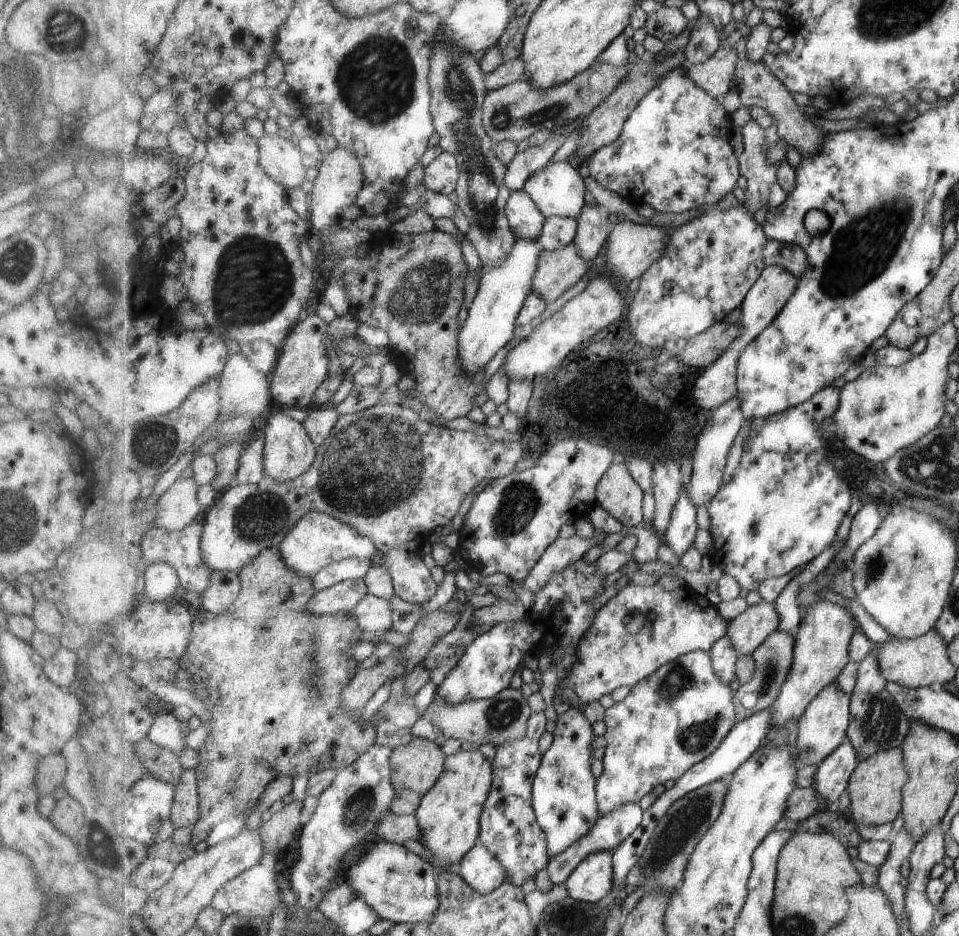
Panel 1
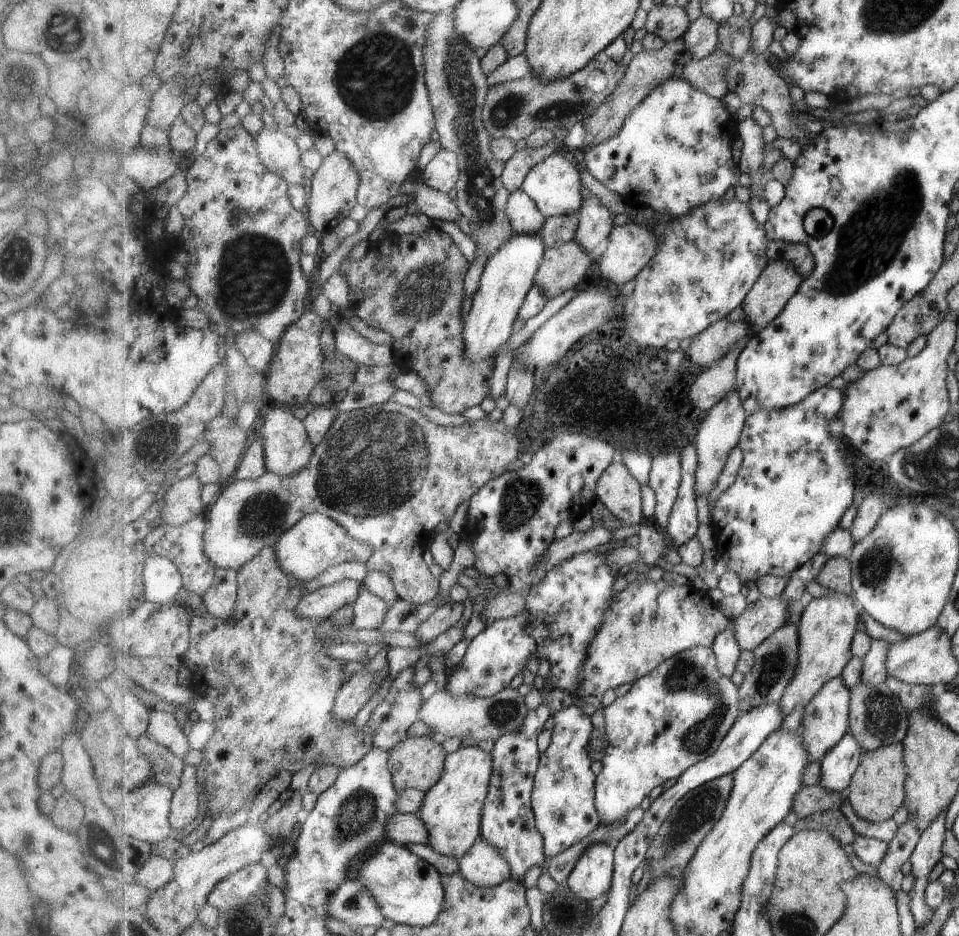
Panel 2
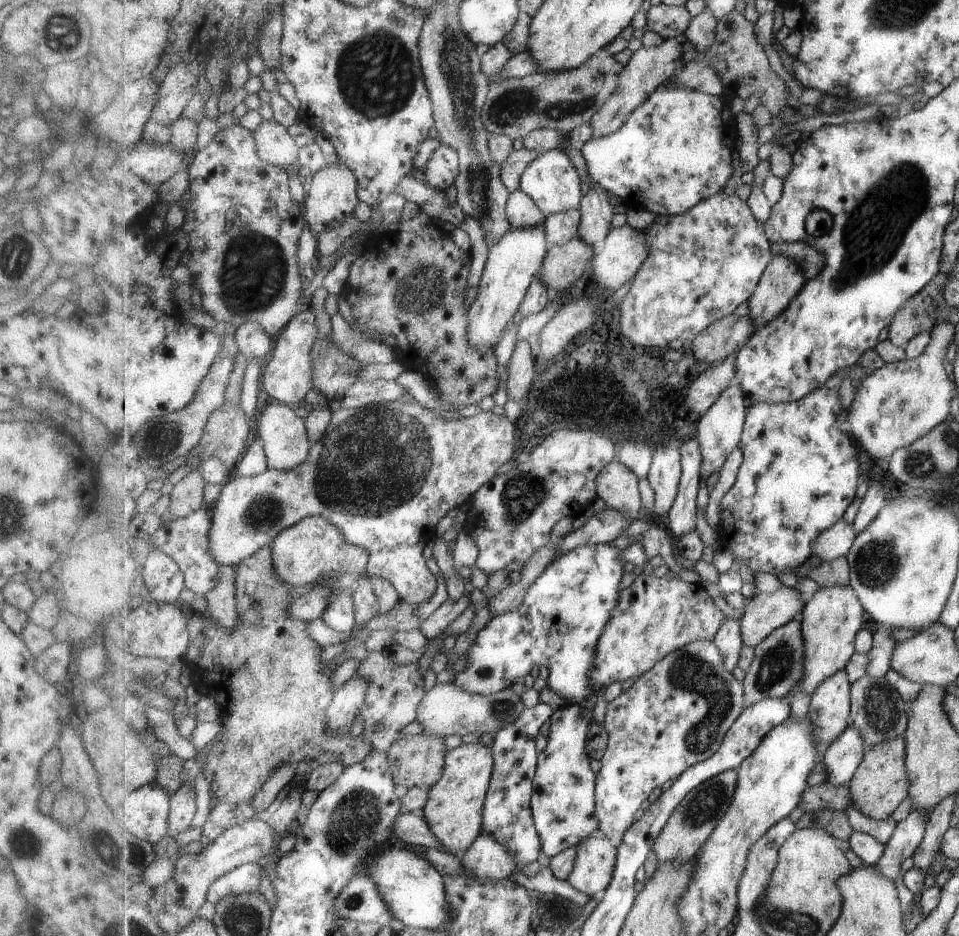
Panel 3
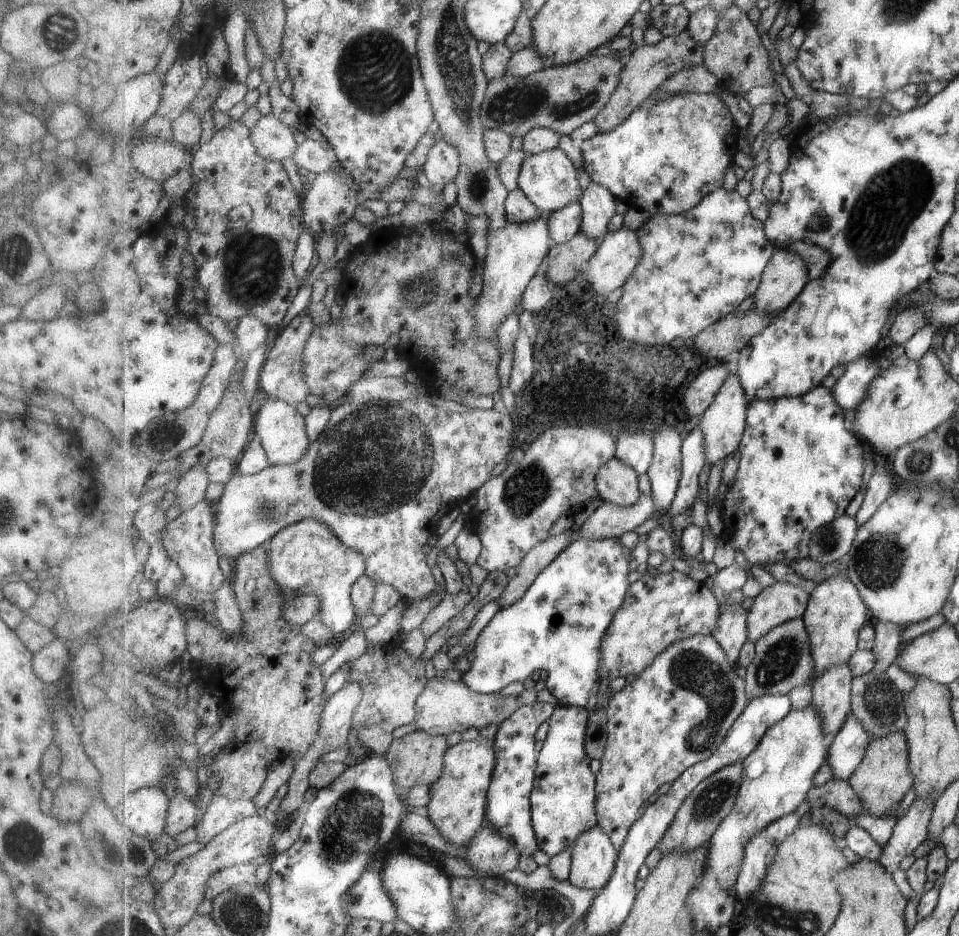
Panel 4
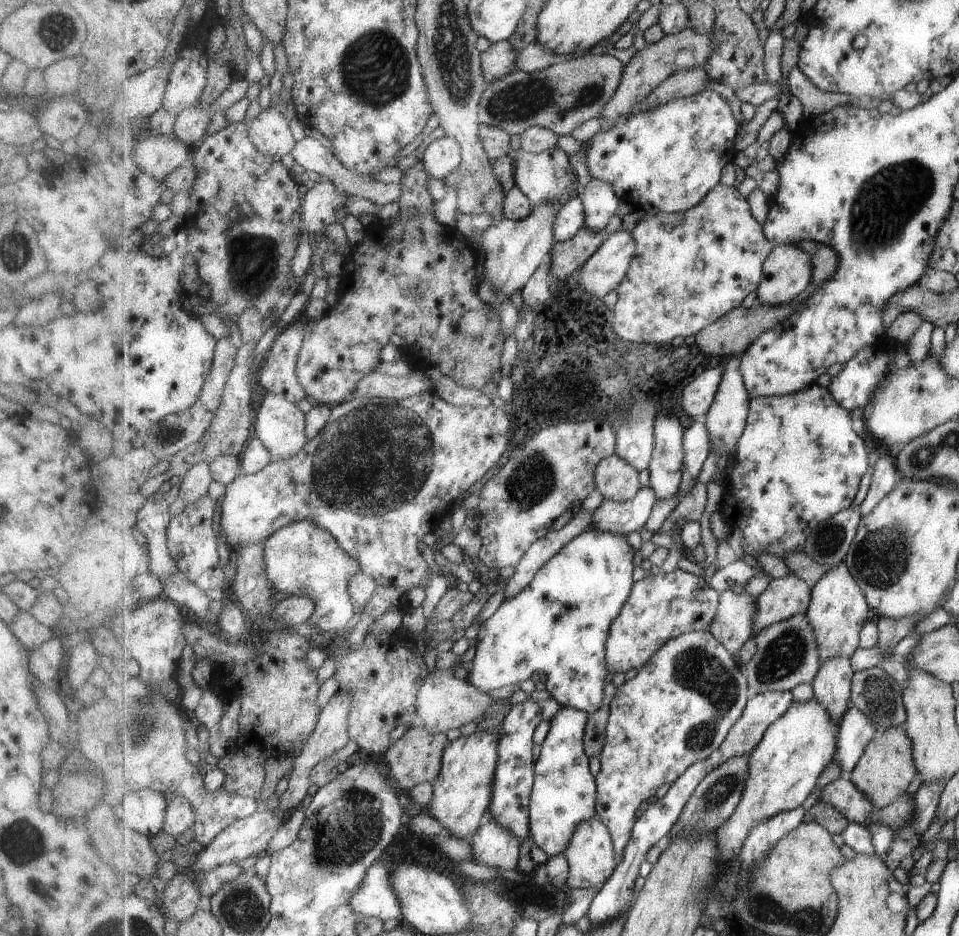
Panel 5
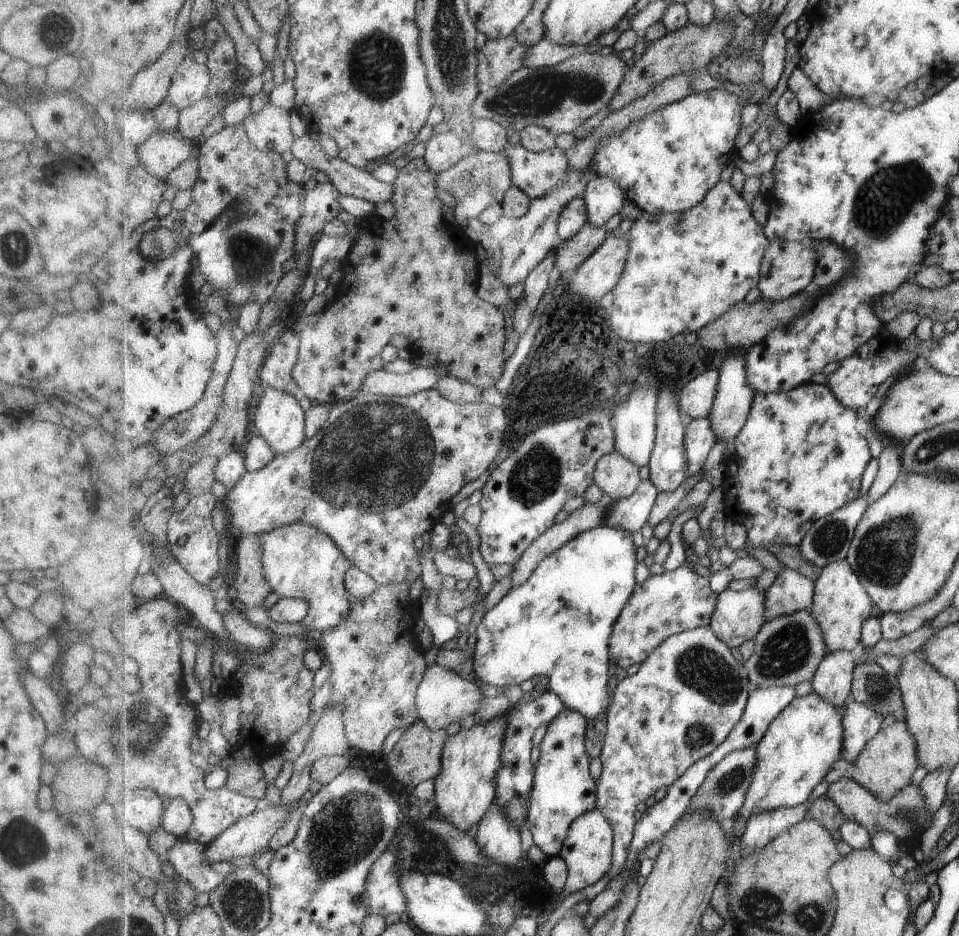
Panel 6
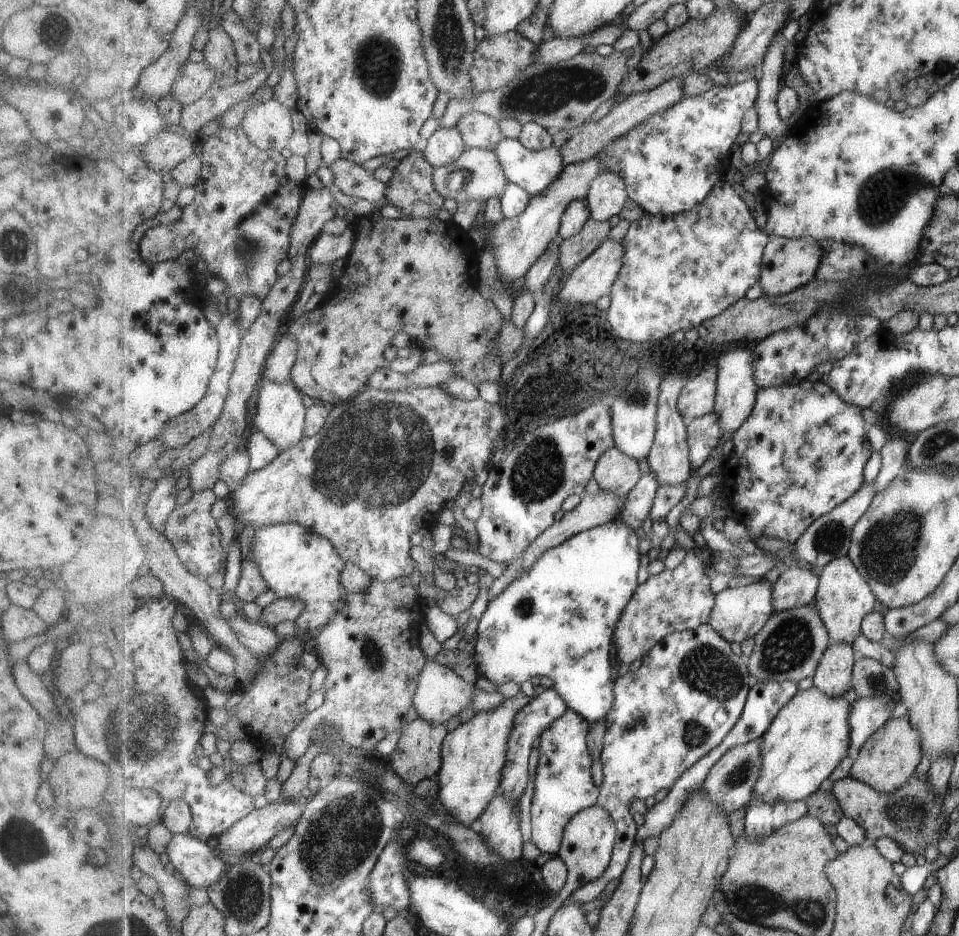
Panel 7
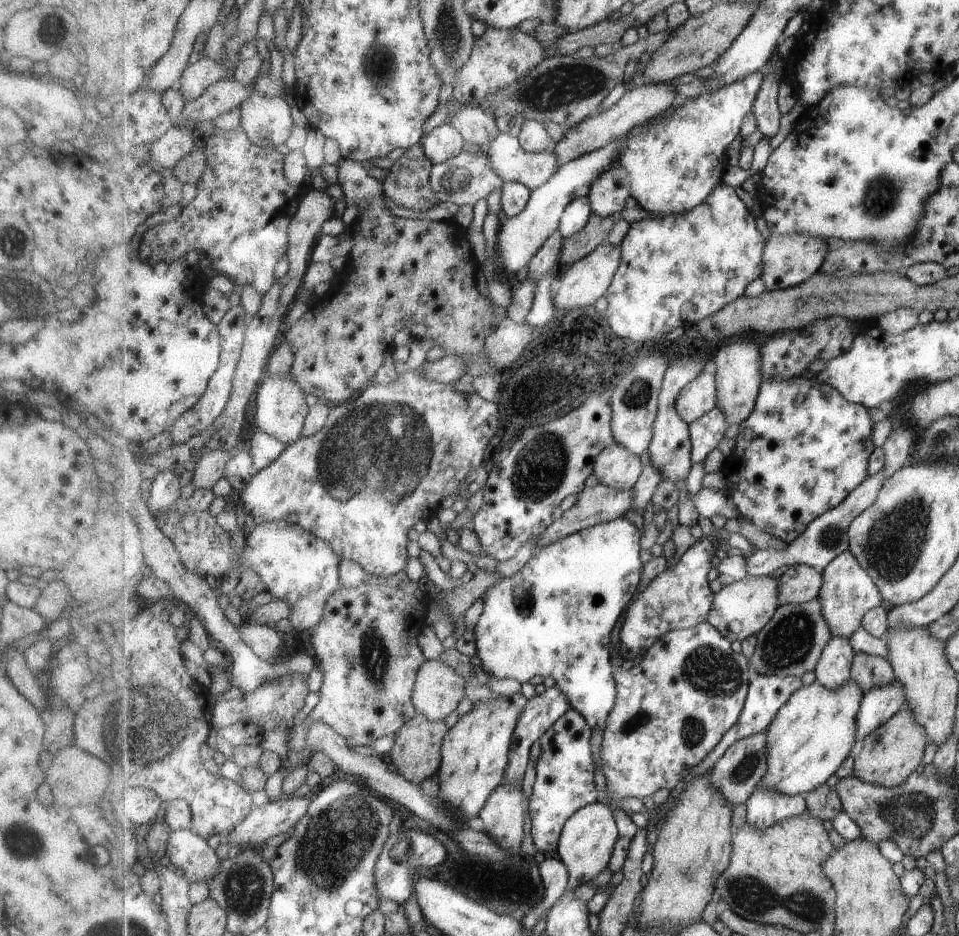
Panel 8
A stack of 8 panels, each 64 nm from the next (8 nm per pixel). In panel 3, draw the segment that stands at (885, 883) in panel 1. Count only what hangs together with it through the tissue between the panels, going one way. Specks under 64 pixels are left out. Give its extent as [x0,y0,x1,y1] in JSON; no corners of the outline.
[878,810,929,882]

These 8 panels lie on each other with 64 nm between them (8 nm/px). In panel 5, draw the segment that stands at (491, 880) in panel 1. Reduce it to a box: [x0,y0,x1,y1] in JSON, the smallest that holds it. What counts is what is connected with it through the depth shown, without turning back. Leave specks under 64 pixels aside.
[472,818,521,870]

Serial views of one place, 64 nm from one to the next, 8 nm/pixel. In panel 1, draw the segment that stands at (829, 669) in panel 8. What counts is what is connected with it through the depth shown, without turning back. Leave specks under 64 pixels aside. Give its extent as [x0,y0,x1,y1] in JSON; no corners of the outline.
[796,682,852,766]

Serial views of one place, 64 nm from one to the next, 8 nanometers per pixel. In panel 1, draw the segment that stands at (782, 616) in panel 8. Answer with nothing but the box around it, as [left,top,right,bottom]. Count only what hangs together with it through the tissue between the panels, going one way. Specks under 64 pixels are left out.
[735,630,795,722]

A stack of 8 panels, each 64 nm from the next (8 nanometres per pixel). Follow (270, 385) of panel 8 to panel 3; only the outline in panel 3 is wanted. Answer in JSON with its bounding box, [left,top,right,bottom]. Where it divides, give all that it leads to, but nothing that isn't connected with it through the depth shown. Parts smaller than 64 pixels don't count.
[256,398,312,471]

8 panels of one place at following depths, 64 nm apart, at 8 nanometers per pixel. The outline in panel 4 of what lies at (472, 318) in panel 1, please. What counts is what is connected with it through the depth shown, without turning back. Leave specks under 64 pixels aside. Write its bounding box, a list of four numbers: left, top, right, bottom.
[473,211,554,340]

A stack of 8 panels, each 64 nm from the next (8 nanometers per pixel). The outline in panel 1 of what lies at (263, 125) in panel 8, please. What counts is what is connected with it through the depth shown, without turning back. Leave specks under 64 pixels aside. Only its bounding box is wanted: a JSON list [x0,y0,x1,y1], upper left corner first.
[258,133,306,188]

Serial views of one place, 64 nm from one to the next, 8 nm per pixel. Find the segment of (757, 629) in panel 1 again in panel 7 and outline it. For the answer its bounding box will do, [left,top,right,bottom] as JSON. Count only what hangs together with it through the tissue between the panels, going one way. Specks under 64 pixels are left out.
[773,566,820,613]

